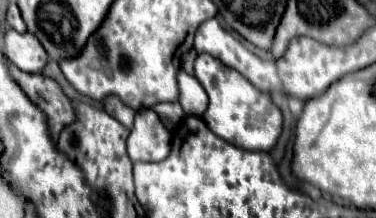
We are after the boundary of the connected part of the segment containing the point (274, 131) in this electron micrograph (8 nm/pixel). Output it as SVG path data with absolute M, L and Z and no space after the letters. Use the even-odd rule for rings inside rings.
M200 53L194 65L194 77L200 79L202 87L208 93L208 109L204 111L204 121L224 141L242 147L242 149L256 149L256 151L270 151L280 135L282 113L274 105L268 93L254 89L248 79L244 79L236 69L224 65L216 57L208 53Z

